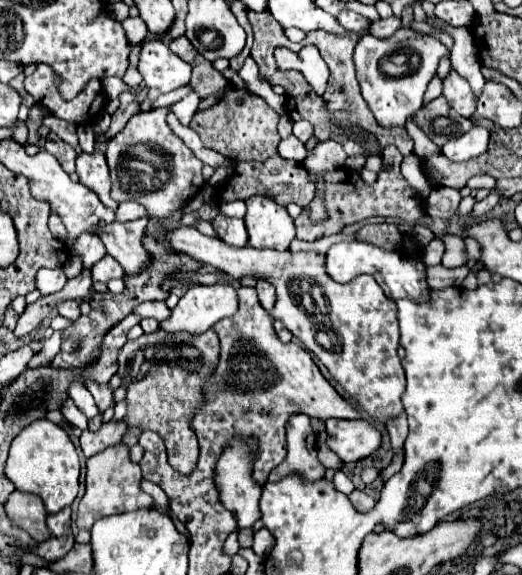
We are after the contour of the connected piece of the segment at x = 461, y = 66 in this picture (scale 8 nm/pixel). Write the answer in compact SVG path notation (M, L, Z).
M443 23L443 25L445 25L445 31L455 37L455 45L451 49L451 65L461 77L465 77L471 83L475 97L479 97L481 89L485 85L485 77L479 71L481 63L479 63L475 41L469 35L469 31L463 27L451 27L447 23Z

